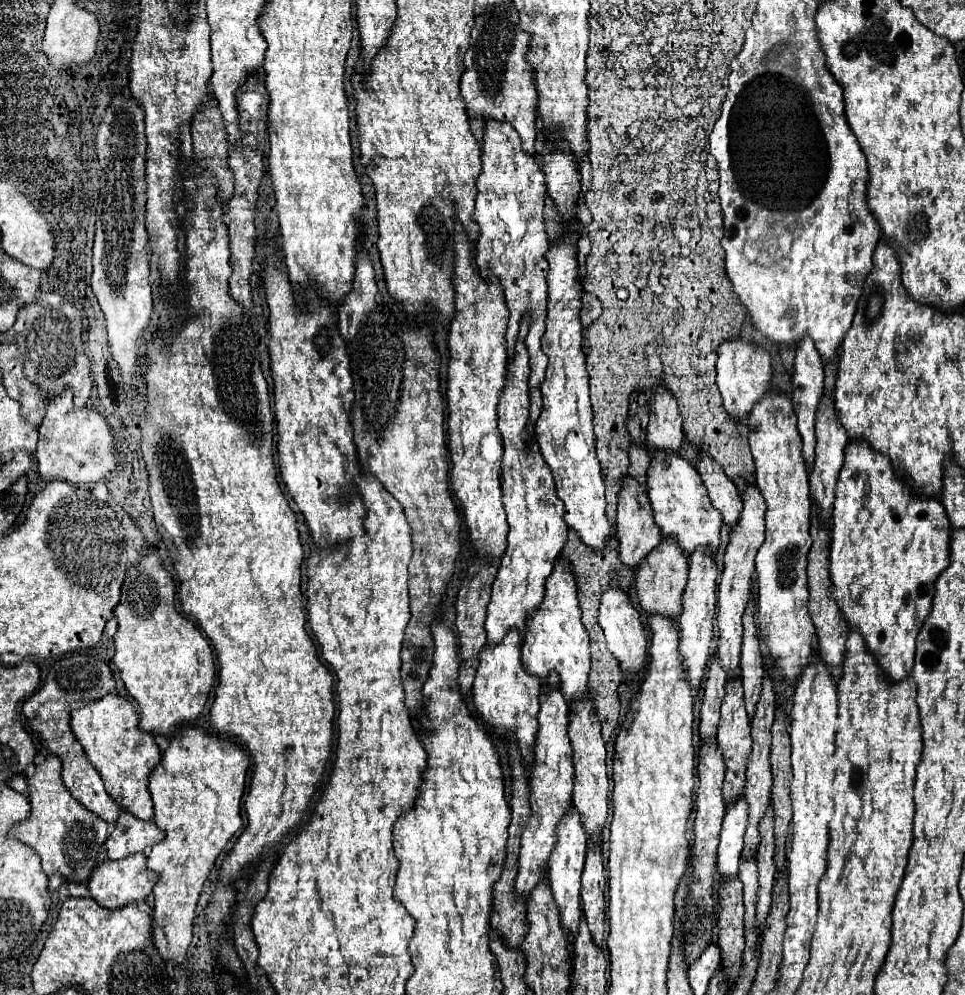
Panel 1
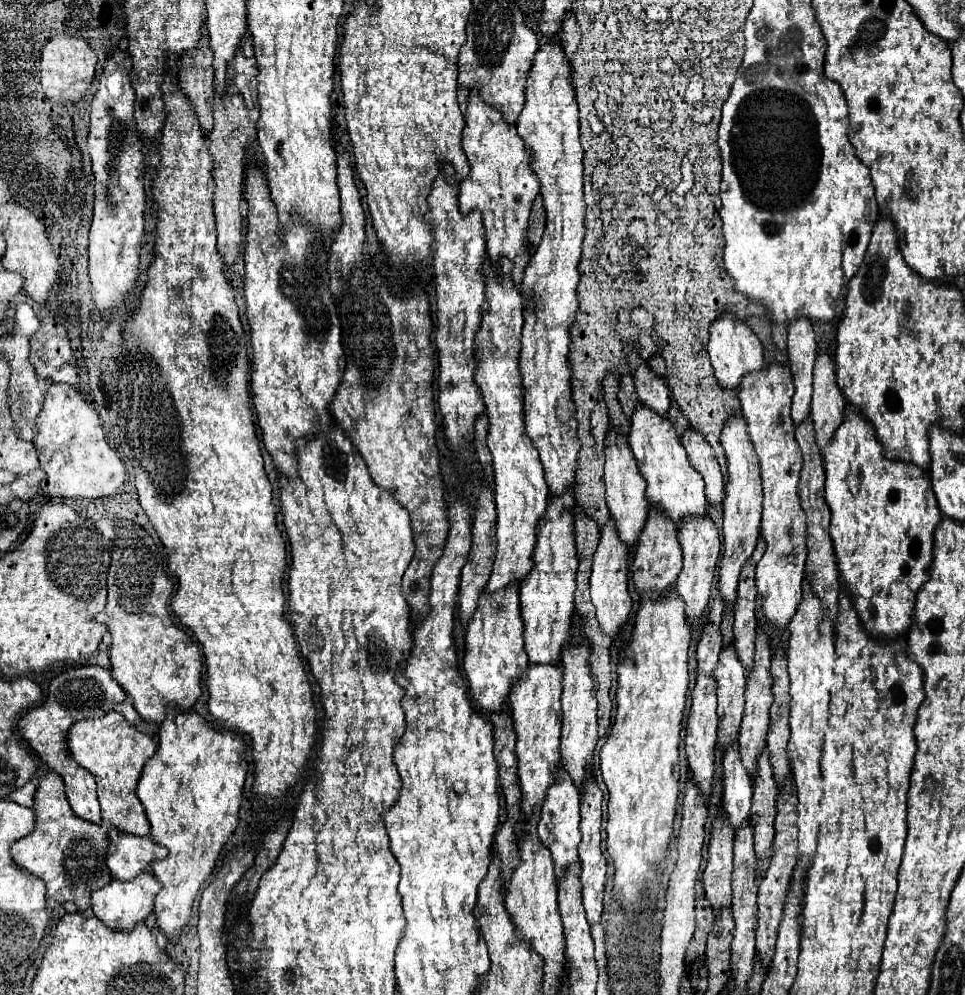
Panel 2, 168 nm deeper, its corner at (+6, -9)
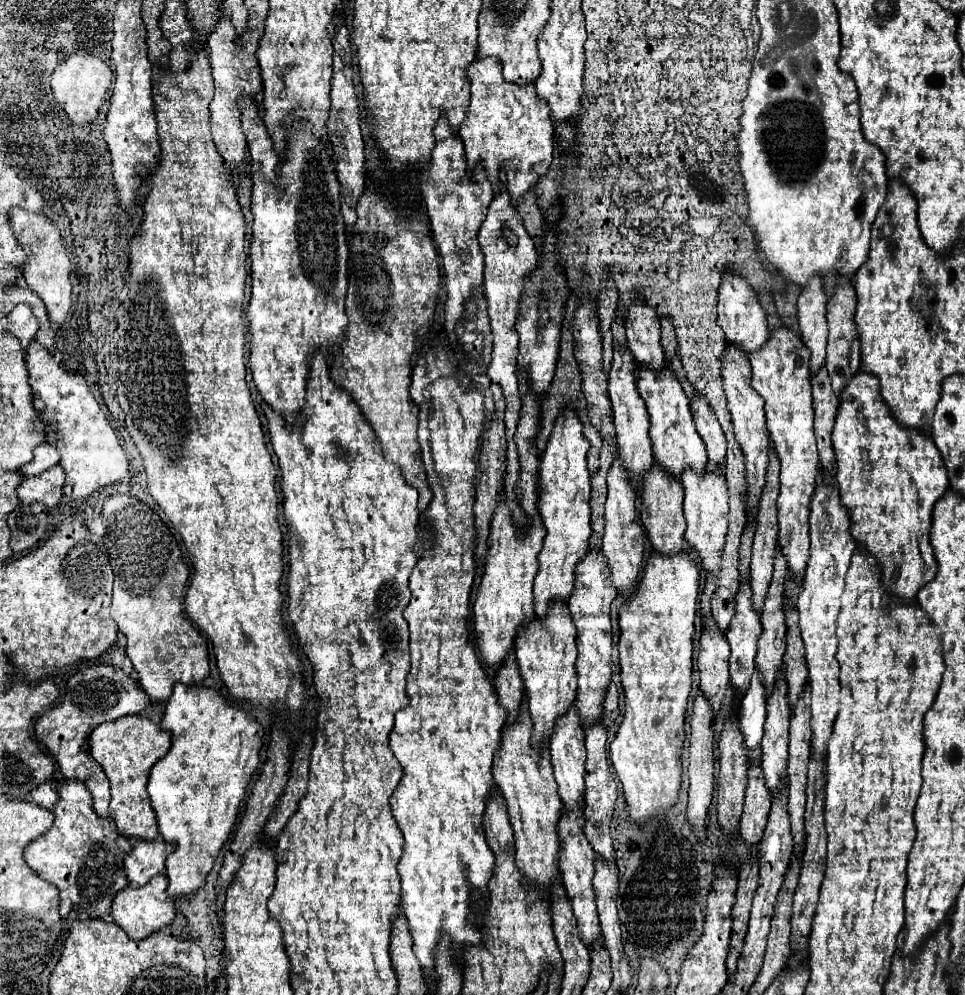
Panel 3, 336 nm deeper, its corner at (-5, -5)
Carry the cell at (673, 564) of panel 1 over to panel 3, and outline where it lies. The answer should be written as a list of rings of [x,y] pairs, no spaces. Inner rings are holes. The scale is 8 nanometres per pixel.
[[[658,464],[652,466],[652,470],[644,476],[642,484],[642,508],[640,508],[640,520],[646,528],[648,540],[652,548],[662,554],[662,556],[674,556],[684,550],[686,540],[684,540],[684,528],[686,528],[686,518],[682,514],[682,484],[668,476]]]

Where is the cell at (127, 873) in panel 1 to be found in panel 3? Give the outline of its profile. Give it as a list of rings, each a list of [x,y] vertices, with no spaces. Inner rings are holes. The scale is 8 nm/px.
[[[164,874],[154,876],[146,886],[126,886],[114,896],[110,910],[114,922],[134,940],[142,940],[152,932],[158,932],[160,928],[172,924],[176,908],[174,908],[174,900],[166,894],[166,888],[168,888],[168,878]]]

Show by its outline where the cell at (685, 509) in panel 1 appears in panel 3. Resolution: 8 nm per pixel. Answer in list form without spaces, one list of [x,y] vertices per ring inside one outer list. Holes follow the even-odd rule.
[[[642,368],[640,380],[638,380],[638,392],[644,398],[648,414],[650,414],[650,440],[652,440],[652,450],[654,450],[654,462],[678,480],[686,468],[696,470],[696,474],[704,474],[706,464],[708,464],[706,448],[694,428],[690,400],[682,392],[672,370],[664,368],[660,374],[656,374],[648,368]]]

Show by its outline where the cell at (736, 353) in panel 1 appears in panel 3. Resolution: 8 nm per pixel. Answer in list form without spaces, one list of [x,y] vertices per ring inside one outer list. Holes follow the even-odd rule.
[[[730,272],[724,276],[724,282],[718,290],[718,324],[726,336],[726,342],[734,344],[736,348],[744,350],[746,354],[758,352],[764,346],[764,342],[768,342],[768,338],[770,338],[766,314],[764,314],[762,306],[758,304],[754,290],[748,288],[744,278],[730,274]]]

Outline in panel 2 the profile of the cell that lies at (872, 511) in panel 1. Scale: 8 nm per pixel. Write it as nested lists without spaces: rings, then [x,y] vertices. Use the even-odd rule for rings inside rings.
[[[847,404],[843,424],[837,428],[831,444],[823,450],[825,464],[825,500],[831,508],[831,540],[837,554],[839,580],[851,592],[855,610],[865,630],[881,640],[901,638],[907,634],[913,618],[915,596],[931,576],[933,560],[933,530],[941,520],[931,478],[921,468],[885,458],[883,446],[877,440],[873,424]]]

